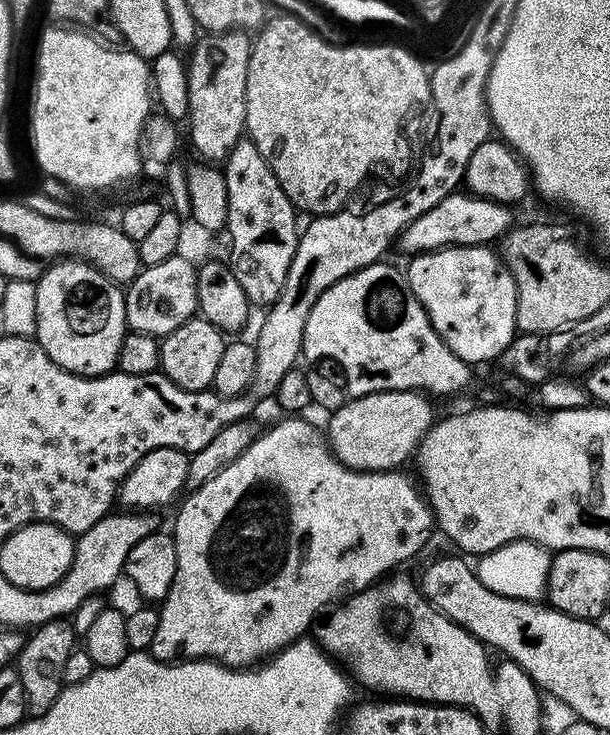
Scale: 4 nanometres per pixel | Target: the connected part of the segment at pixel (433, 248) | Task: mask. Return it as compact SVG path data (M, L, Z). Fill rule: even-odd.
M467 190L451 192L438 206L426 210L406 230L401 232L398 248L407 254L437 252L440 248L461 248L462 246L488 246L499 241L514 226L513 209L506 204L499 204L481 196L474 196Z

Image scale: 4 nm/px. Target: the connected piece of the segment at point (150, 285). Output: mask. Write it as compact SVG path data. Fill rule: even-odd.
M176 255L166 258L166 262L158 262L141 267L140 272L134 277L131 284L127 285L124 292L124 322L133 332L141 332L155 338L169 336L182 322L193 319L198 309L198 278L196 277L197 265L191 264Z

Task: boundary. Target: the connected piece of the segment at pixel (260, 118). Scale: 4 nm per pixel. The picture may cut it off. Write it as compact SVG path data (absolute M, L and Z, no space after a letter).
M273 15L255 33L246 74L247 139L258 146L258 154L274 170L278 186L286 190L286 198L301 213L308 212L309 217L341 211L352 191L375 168L392 176L407 177L413 171L414 156L412 160L412 136L404 127L423 104L428 106L432 102L429 70L410 66L408 57L400 51L389 48L336 51L326 44L315 27L302 28L294 21L279 20Z

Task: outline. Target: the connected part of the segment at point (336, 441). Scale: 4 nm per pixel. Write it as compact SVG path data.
M375 392L345 399L344 405L327 417L326 439L332 453L356 472L390 472L415 457L422 438L432 428L438 413L425 393Z

